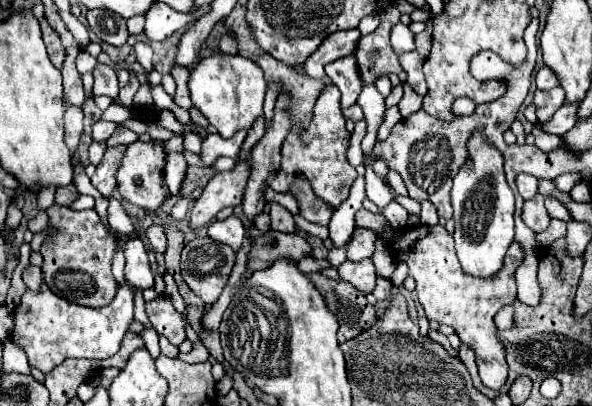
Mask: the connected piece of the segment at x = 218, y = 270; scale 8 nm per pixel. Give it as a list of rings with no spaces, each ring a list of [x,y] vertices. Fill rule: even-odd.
[[[197,235],[197,239],[187,243],[181,253],[181,275],[183,275],[185,283],[189,285],[189,289],[197,297],[201,297],[201,301],[205,305],[213,305],[217,301],[223,287],[227,285],[233,265],[235,265],[235,251],[229,245],[217,243],[207,235]]]

